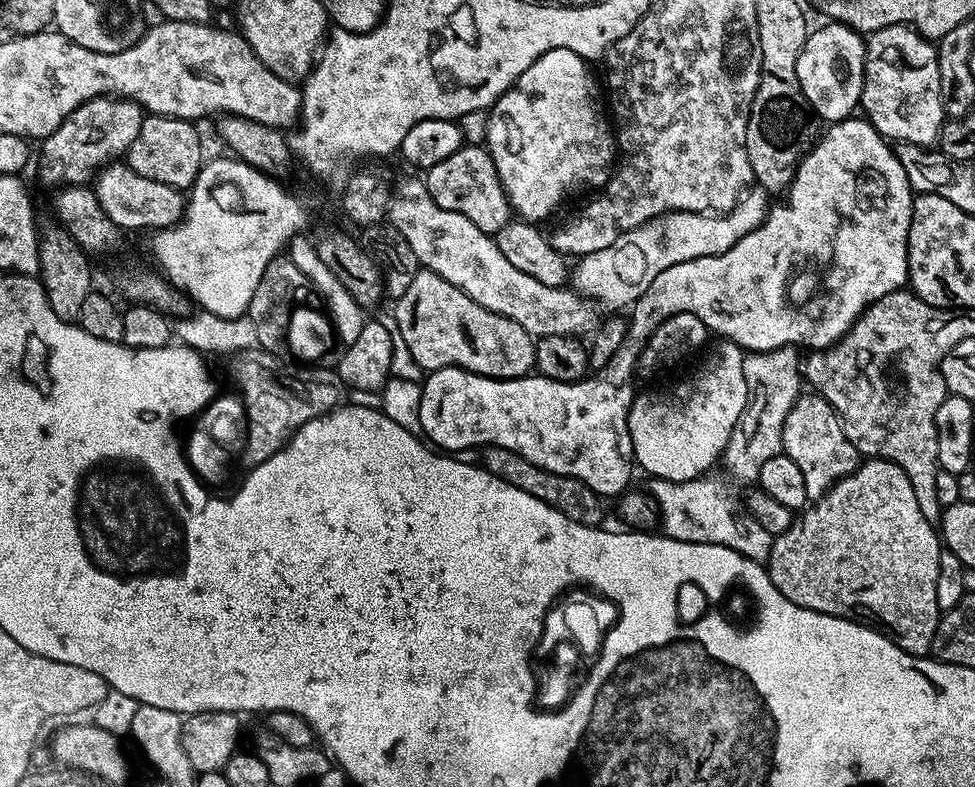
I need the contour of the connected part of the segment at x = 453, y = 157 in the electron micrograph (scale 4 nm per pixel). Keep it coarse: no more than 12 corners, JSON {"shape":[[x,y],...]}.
{"shape":[[465,146],[427,169],[442,210],[490,237],[513,219],[487,147]]}

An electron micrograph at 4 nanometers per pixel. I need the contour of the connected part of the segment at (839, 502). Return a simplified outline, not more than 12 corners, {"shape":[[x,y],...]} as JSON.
{"shape":[[868,458],[773,539],[806,610],[927,657],[941,537]]}

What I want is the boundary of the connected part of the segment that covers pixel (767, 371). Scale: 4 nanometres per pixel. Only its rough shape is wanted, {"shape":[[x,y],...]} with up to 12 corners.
{"shape":[[795,347],[749,351],[748,401],[729,444],[784,451],[782,426],[802,394]]}

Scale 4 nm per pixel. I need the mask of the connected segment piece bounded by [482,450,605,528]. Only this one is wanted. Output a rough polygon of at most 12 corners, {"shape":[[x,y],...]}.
{"shape":[[514,450],[482,468],[570,522],[599,528],[605,501],[586,482],[534,466]]}

